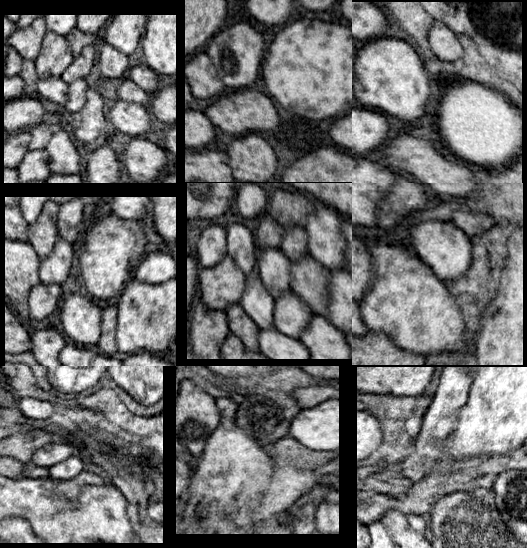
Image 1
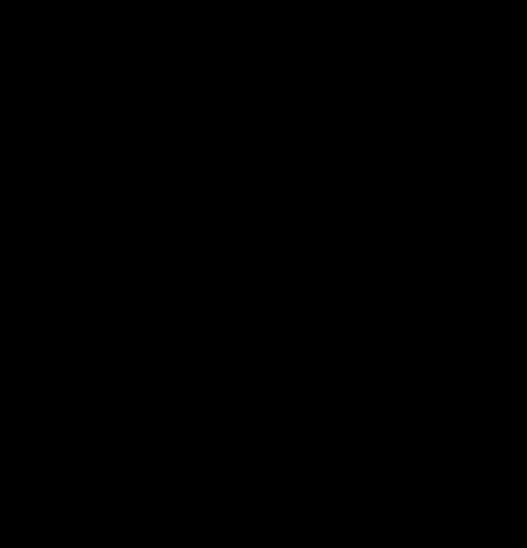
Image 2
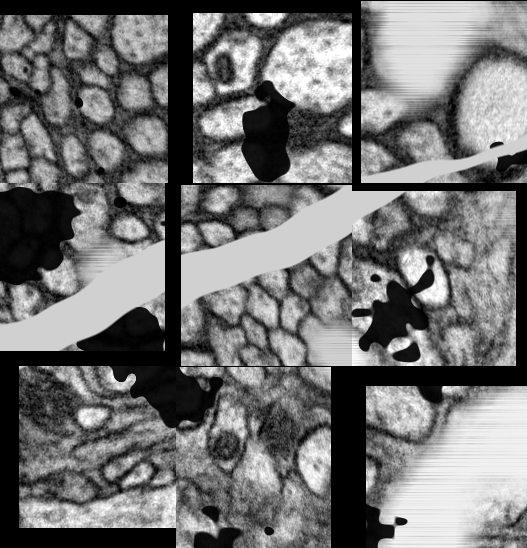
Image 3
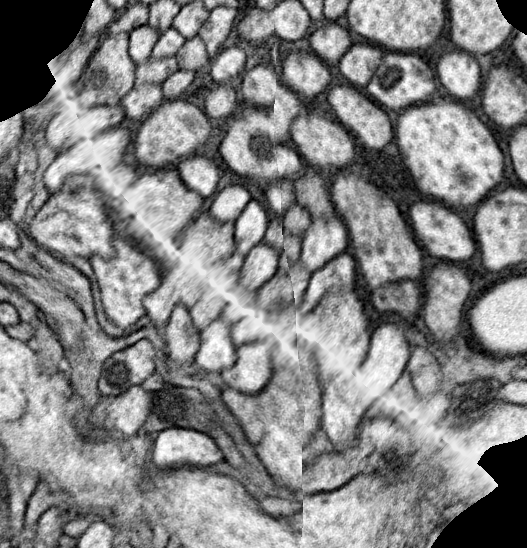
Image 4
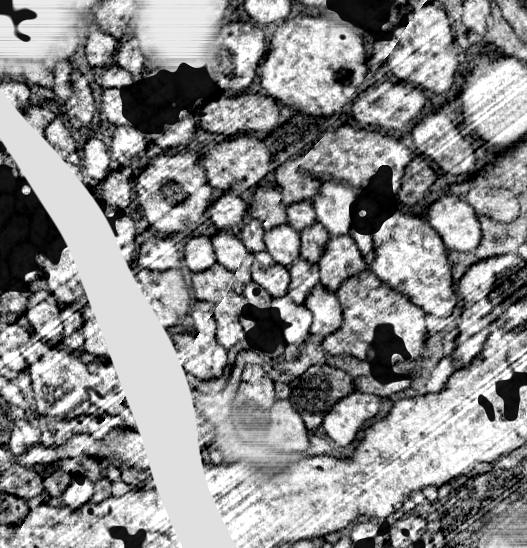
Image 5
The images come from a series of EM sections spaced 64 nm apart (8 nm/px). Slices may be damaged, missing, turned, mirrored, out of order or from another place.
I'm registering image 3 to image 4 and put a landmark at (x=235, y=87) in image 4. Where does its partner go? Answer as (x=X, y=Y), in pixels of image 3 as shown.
(x=91, y=166)

